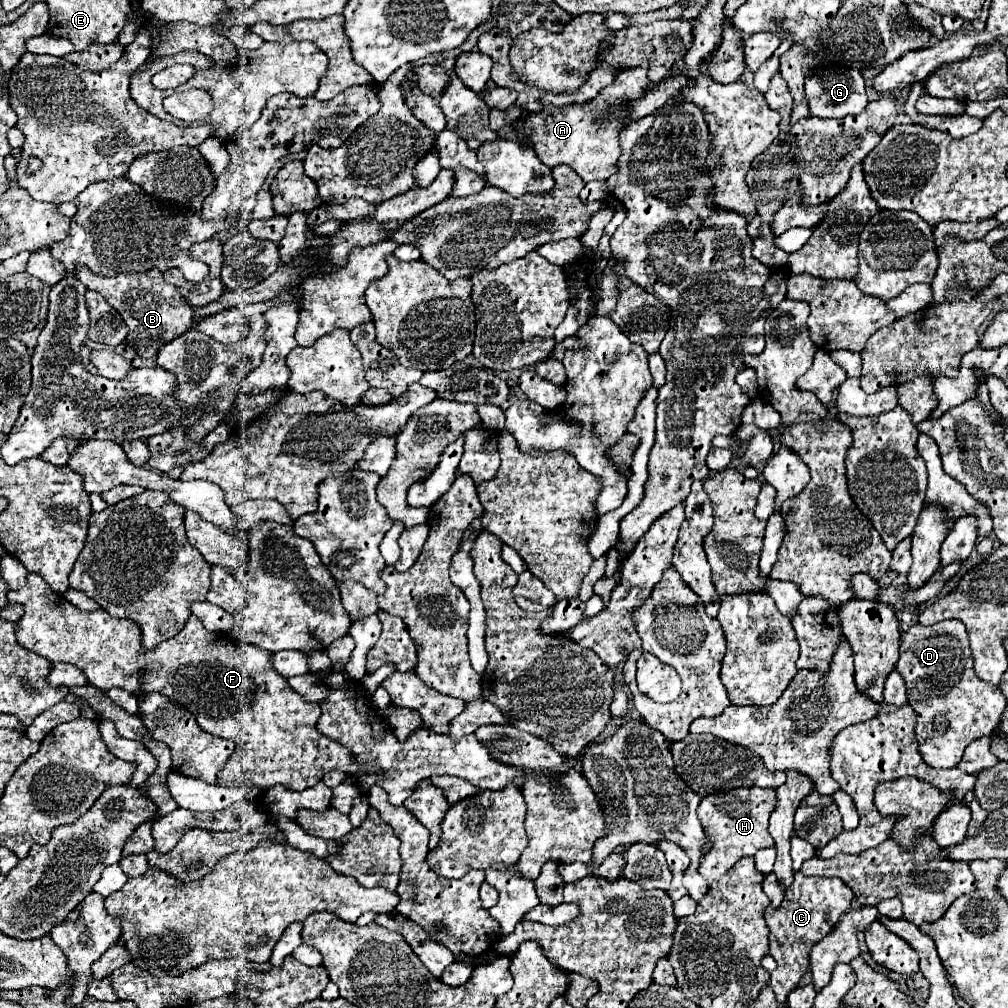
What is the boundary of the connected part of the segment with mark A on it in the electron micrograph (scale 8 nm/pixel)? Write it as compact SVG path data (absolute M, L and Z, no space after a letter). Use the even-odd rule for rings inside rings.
M640 65L630 71L622 71L616 75L616 81L610 87L602 89L598 93L598 97L594 97L590 103L566 105L560 109L548 107L540 113L532 113L516 125L516 131L530 141L530 145L534 147L540 161L546 163L548 167L570 165L580 175L582 181L594 181L594 179L606 181L610 175L616 173L616 161L620 157L618 133L620 133L622 125L616 119L614 119L614 123L604 121L602 125L598 125L596 117L600 117L602 111L606 111L612 103L638 99L648 85L650 85L650 81L646 77L646 65L644 67Z

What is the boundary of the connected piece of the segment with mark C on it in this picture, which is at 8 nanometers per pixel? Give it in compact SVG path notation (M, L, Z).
M796 871L794 883L786 889L786 901L782 901L780 909L766 909L764 917L770 929L770 955L778 963L778 967L770 973L770 983L778 1003L786 1001L788 993L796 987L796 983L800 983L800 979L808 971L810 945L822 939L836 925L836 921L844 915L852 899L852 889L842 879L806 877L800 871Z

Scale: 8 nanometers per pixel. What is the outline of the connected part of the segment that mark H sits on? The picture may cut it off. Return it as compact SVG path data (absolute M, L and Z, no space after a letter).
M740 787L702 797L698 805L698 819L702 821L704 831L708 835L710 851L704 853L704 859L700 859L700 875L704 875L708 883L714 883L722 875L726 875L740 857L756 855L758 849L774 845L768 833L768 817L774 811L774 807L776 807L774 789L760 787Z

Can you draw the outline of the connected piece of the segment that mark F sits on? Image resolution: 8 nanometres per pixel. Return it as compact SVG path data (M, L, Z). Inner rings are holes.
M28 573L28 583L22 589L8 591L8 601L20 603L24 607L24 619L16 623L16 639L22 647L42 655L50 663L76 665L86 675L88 683L102 691L108 691L112 687L120 687L130 693L136 693L138 689L142 689L144 693L158 691L170 697L172 701L184 705L196 717L198 725L204 731L224 739L232 739L236 743L236 751L220 771L218 783L222 785L228 787L258 785L260 789L268 789L280 783L288 789L302 791L306 787L316 785L330 769L340 769L350 775L356 773L360 775L364 771L364 767L360 767L360 761L356 761L356 757L346 747L340 747L340 743L332 743L332 739L316 731L314 725L321 715L320 705L300 699L298 691L292 691L292 687L288 687L288 681L274 671L268 651L256 645L238 647L232 635L206 631L200 619L196 619L194 615L186 621L184 629L176 637L160 643L152 651L142 651L140 627L134 621L116 619L104 609L80 611L78 607L72 607L72 603L64 599L64 595L54 593L48 587L48 583L36 573ZM142 669L148 671L144 675L144 681L136 675L136 671Z

